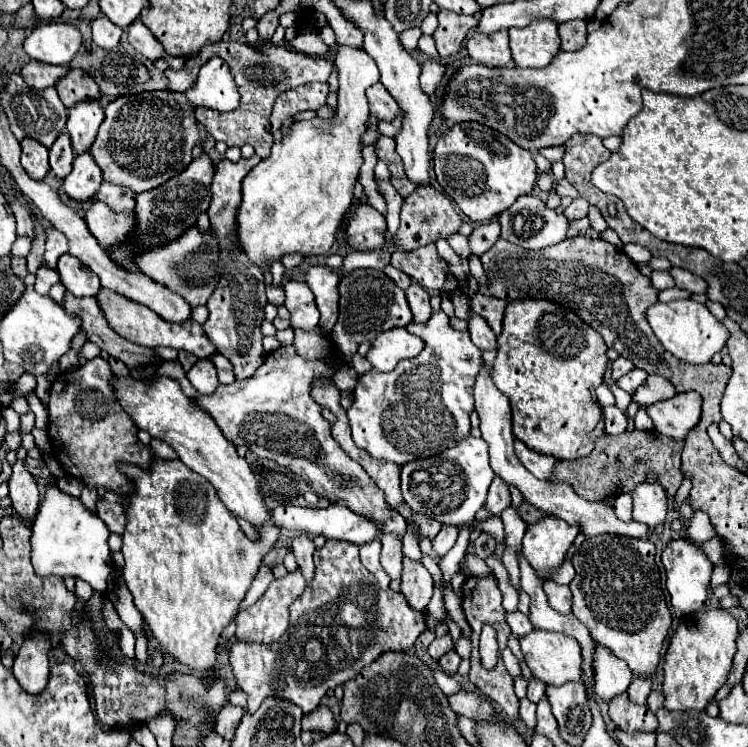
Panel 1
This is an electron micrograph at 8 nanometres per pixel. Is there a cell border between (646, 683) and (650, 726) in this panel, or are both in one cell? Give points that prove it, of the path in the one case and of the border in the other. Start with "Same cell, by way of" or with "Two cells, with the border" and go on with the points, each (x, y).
Two cells, with the border (627, 691), (628, 696), (630, 697), (630, 700), (632, 700), (632, 702), (637, 702), (637, 705), (647, 705)

